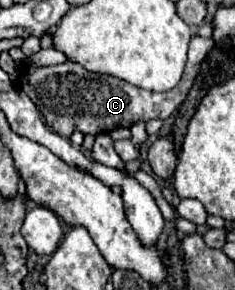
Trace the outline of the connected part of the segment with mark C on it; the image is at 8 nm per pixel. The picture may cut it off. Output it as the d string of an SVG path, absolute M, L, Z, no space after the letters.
M195 35L191 39L189 49L189 61L183 73L183 79L179 85L165 93L147 91L141 87L135 87L123 79L103 75L103 73L91 73L83 65L75 61L65 61L65 65L53 65L53 67L29 67L23 75L21 87L23 91L33 99L33 103L43 113L47 125L53 127L55 133L69 137L73 131L81 133L109 133L117 127L131 127L135 121L149 121L149 119L167 119L187 97L189 89L193 87L193 81L199 73L199 65L207 57L207 53L215 47L213 39L203 39Z

